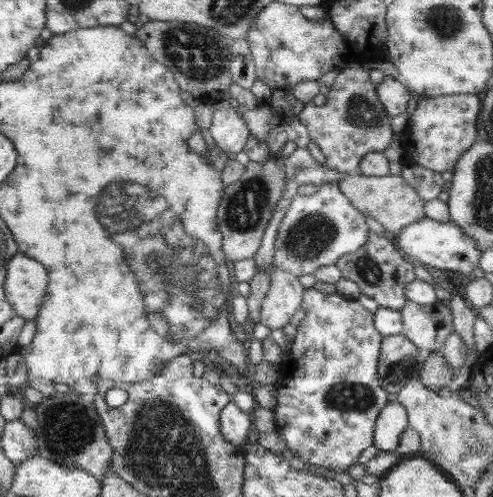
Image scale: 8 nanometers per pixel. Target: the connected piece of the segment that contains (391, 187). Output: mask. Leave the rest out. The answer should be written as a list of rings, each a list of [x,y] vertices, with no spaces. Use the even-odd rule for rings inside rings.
[[[360,173],[358,176],[350,176],[344,174],[335,183],[341,194],[345,195],[358,212],[361,212],[364,217],[377,221],[390,236],[400,234],[405,226],[424,217],[422,212],[424,200],[415,194],[415,190],[400,175],[365,176]]]

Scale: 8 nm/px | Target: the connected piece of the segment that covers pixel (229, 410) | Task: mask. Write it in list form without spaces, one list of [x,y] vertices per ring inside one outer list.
[[[235,403],[225,404],[220,412],[220,431],[229,443],[243,447],[253,435],[252,419]]]

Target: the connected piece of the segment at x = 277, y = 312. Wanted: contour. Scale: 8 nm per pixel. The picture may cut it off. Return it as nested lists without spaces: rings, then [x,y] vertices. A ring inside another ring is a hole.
[[[273,267],[259,312],[259,322],[271,331],[281,329],[289,323],[295,310],[300,308],[303,286],[296,276]]]

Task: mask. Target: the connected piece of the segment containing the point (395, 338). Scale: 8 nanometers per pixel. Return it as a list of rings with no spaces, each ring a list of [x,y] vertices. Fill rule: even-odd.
[[[401,333],[381,338],[377,381],[388,393],[396,393],[407,381],[417,379],[427,354]]]

